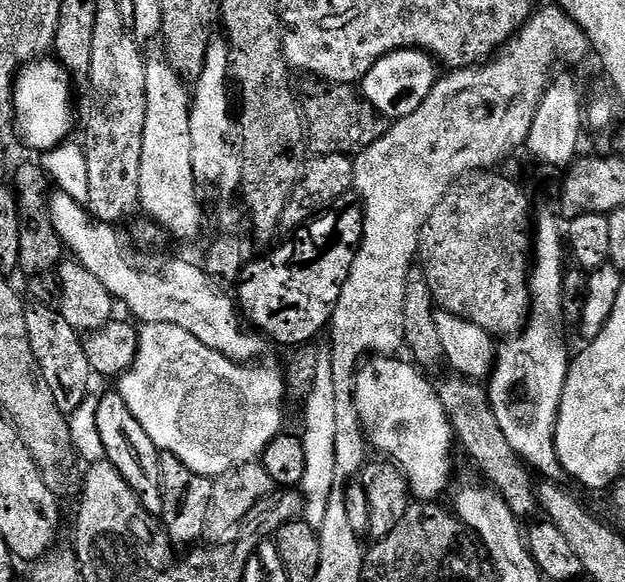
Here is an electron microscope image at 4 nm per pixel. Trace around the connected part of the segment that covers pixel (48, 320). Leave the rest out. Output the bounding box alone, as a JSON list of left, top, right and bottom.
[25,306,93,416]

